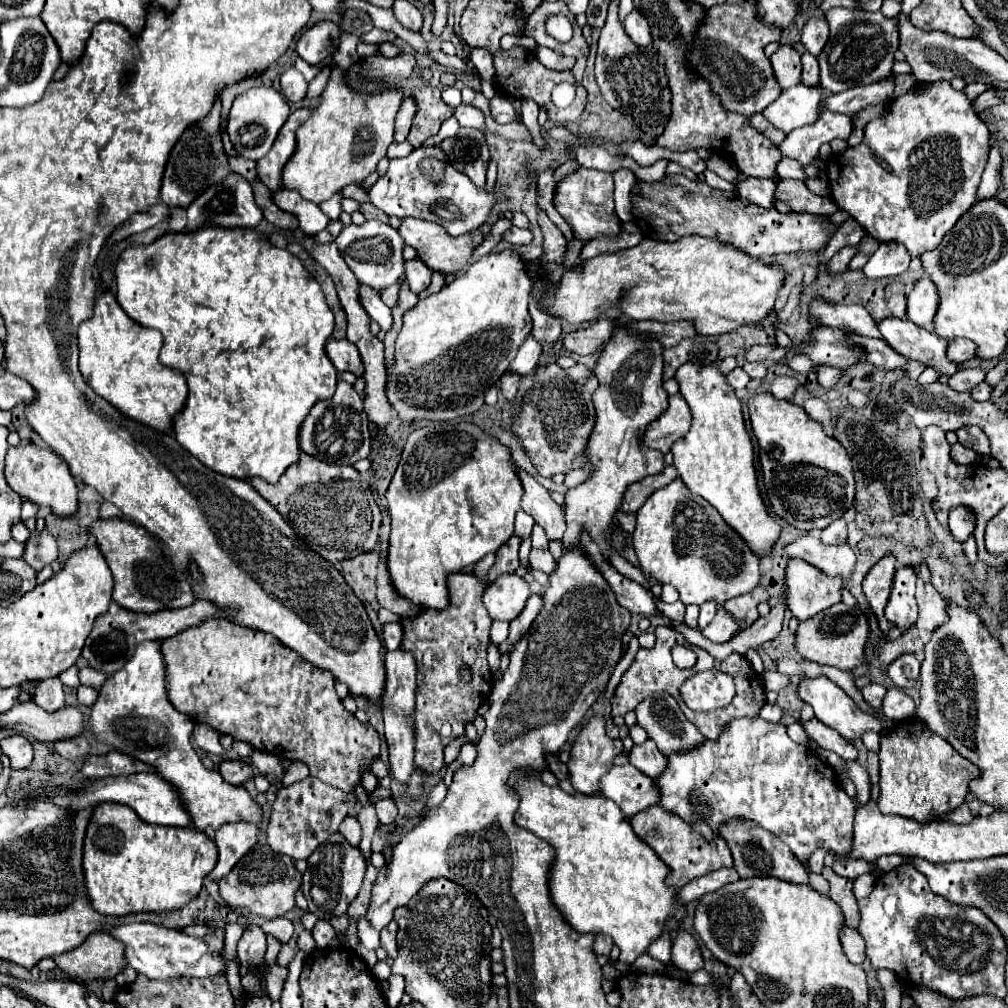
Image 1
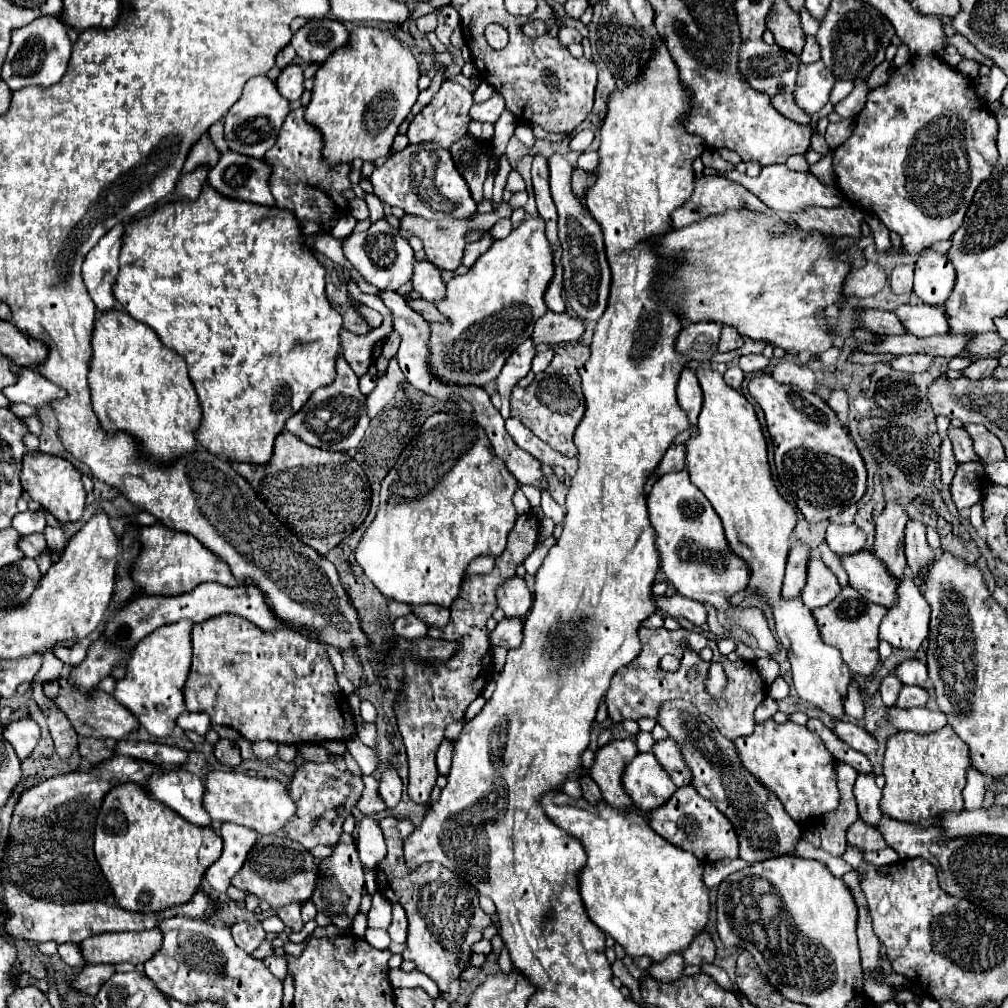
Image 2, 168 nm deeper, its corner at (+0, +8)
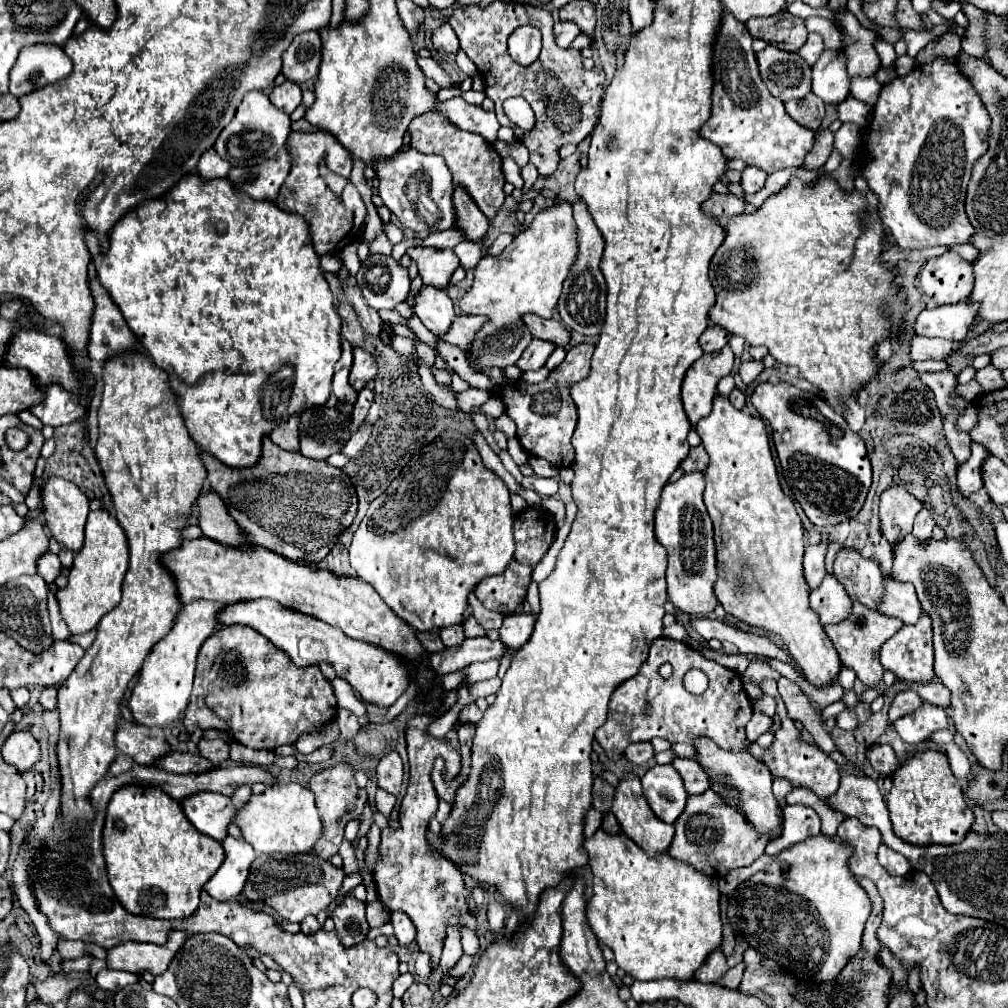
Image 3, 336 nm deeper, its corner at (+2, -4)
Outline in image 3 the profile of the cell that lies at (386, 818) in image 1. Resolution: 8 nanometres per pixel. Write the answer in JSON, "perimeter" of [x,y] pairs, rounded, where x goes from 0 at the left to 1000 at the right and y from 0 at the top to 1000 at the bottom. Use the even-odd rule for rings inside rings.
{"perimeter":[[[384,746],[374,760],[374,780],[390,790],[398,784],[398,772],[400,772],[400,756],[394,746]]]}

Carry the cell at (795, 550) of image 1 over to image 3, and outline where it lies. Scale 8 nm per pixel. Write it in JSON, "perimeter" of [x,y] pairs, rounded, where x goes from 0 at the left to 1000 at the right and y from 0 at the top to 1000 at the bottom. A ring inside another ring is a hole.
{"perimeter":[[[884,571],[878,573],[878,589],[870,599],[870,607],[894,613],[898,619],[908,619],[910,613],[916,609],[908,583],[898,577],[890,577]]]}

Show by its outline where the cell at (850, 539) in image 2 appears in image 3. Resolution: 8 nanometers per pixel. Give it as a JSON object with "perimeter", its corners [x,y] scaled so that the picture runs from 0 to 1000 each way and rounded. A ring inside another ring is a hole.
{"perimeter":[[[834,544],[828,552],[826,563],[840,589],[868,605],[876,587],[876,571],[872,562],[864,554],[856,554],[846,544]]]}

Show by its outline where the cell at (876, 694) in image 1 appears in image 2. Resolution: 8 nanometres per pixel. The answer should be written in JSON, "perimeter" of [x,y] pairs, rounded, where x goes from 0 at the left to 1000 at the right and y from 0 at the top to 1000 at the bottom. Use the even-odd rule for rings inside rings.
{"perimeter":[[[882,669],[882,671],[874,677],[872,687],[874,687],[874,692],[876,692],[876,696],[878,696],[880,700],[888,700],[894,681],[896,681],[896,677],[894,677],[892,673],[888,673],[888,669]]]}

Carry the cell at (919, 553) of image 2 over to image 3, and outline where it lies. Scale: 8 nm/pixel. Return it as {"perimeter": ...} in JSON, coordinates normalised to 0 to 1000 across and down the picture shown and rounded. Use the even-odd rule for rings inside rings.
{"perimeter":[[[918,502],[910,514],[908,514],[908,520],[906,520],[906,532],[910,534],[910,538],[920,538],[924,534],[924,526],[928,524],[928,516],[924,512],[924,506],[922,502]]]}

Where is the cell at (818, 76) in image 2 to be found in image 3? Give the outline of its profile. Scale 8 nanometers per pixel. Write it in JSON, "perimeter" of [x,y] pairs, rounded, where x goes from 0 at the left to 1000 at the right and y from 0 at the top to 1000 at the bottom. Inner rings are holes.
{"perimeter":[[[818,50],[807,69],[805,91],[811,93],[820,105],[832,103],[842,93],[842,75],[838,69],[838,56],[830,50]]]}

